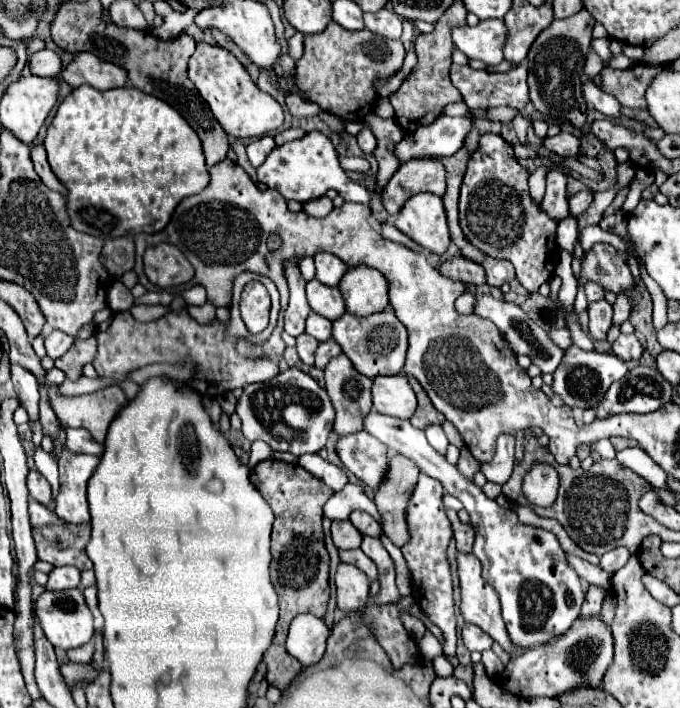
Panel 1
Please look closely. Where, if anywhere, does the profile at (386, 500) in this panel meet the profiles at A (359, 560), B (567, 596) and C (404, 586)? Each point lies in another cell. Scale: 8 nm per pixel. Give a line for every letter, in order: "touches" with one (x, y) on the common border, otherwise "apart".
A: apart
B: touches (409, 459)
C: touches (390, 539)

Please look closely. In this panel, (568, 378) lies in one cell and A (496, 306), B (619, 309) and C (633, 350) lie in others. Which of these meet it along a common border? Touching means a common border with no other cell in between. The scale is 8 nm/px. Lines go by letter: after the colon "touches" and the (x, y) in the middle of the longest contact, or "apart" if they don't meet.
A: touches (559, 362)
B: apart
C: touches (618, 357)

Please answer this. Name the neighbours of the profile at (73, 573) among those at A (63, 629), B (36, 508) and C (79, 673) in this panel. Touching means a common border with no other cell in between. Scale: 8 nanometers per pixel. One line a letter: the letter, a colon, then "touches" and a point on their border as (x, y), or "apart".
A: touches (61, 590)
B: touches (69, 565)
C: apart

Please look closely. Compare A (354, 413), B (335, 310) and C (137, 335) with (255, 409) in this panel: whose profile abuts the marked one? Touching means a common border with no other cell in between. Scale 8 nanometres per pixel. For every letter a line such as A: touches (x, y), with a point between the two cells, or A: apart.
A: touches (332, 406)
B: apart
C: touches (260, 382)

